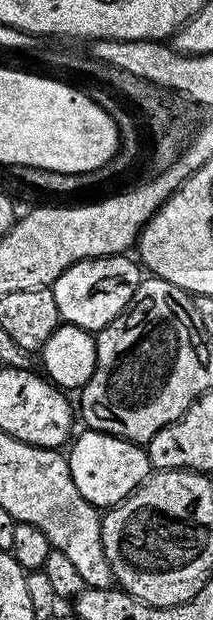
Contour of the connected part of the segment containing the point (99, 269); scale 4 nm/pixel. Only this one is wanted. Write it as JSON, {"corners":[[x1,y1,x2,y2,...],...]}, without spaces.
{"corners":[[107,255,103,259,84,259,67,268,51,288,62,320,84,331,96,333,104,329,131,301,135,289,141,283,142,268,134,263,125,255]]}

